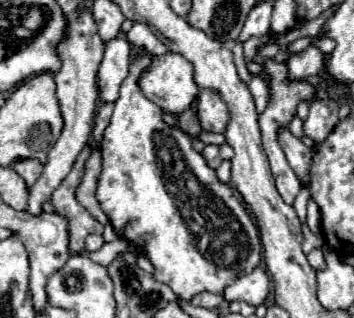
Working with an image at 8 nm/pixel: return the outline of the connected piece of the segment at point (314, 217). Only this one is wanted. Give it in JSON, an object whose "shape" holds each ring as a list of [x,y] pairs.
{"shape":[[[312,198],[308,202],[308,220],[306,220],[306,224],[308,224],[308,228],[312,232],[316,232],[316,234],[322,232],[320,230],[320,210],[318,210],[318,206],[316,206],[316,202]]]}

